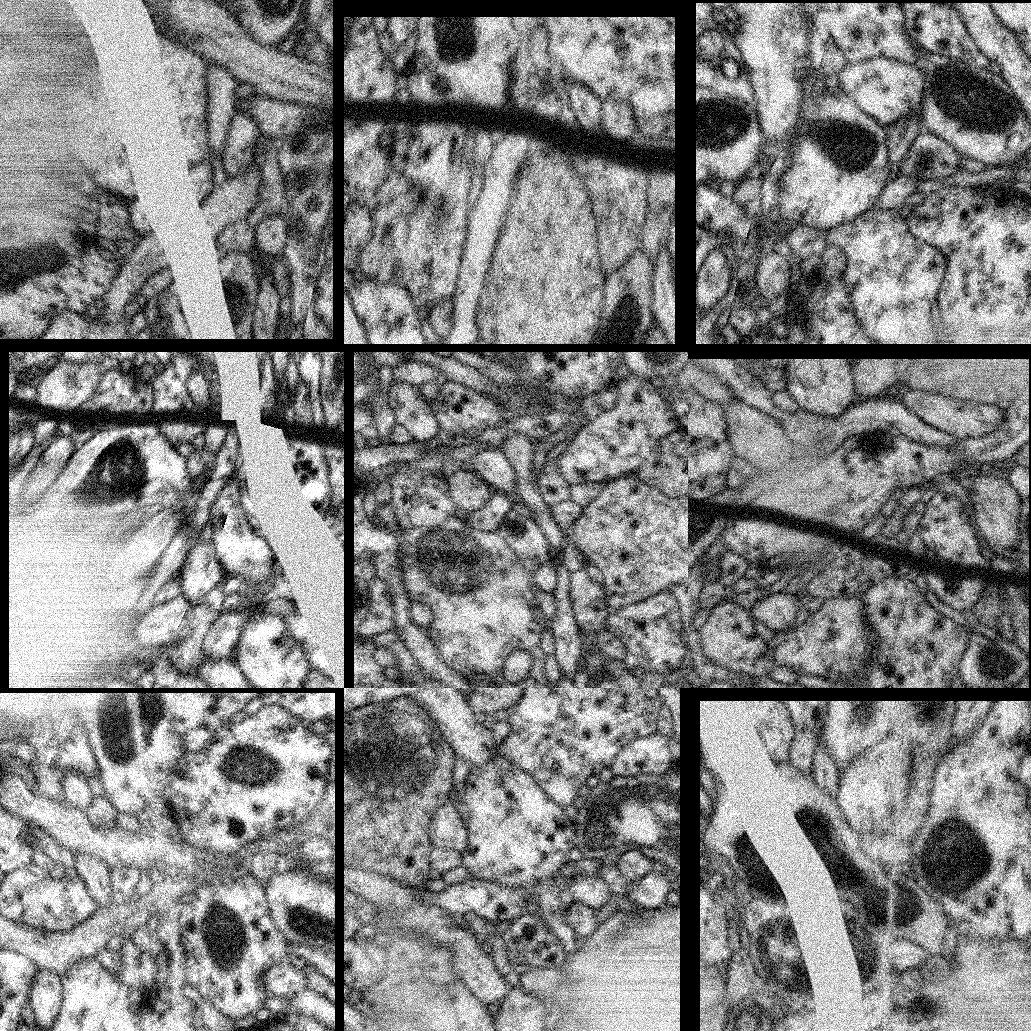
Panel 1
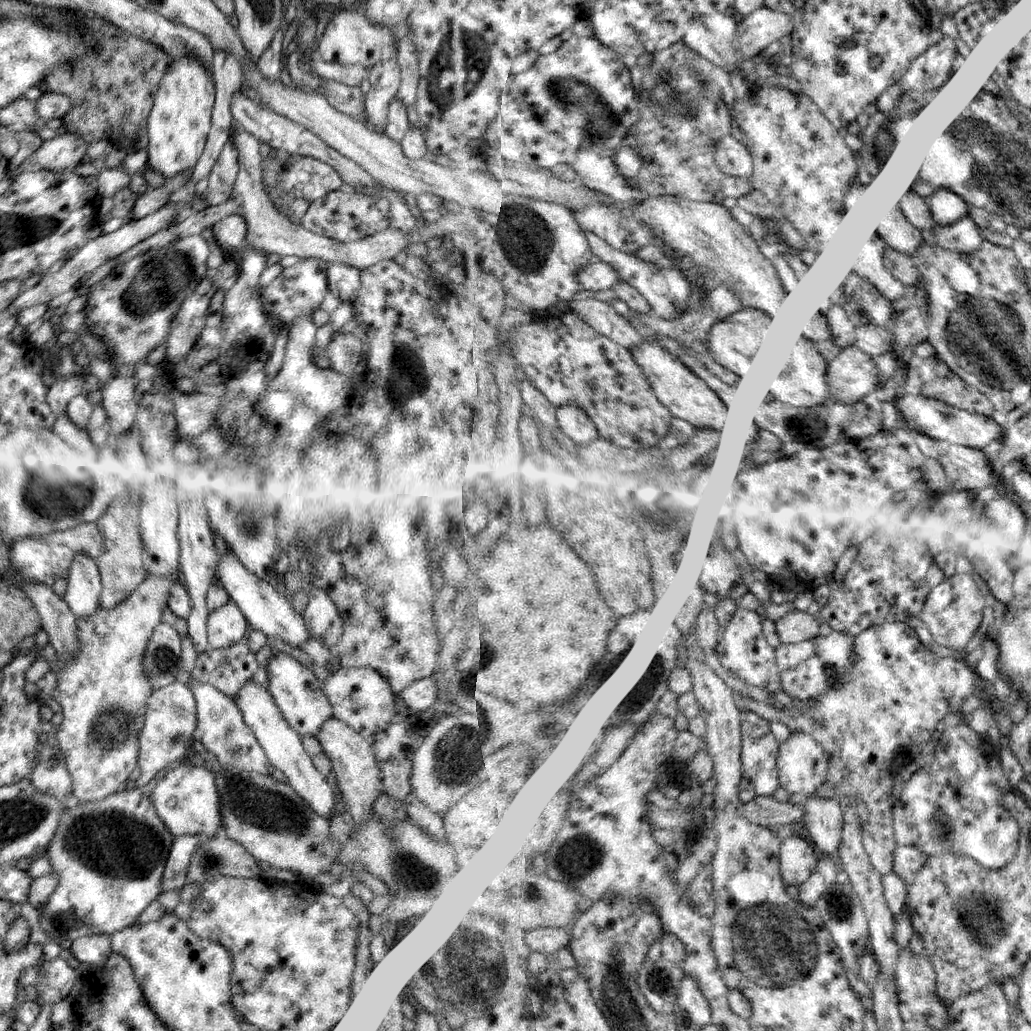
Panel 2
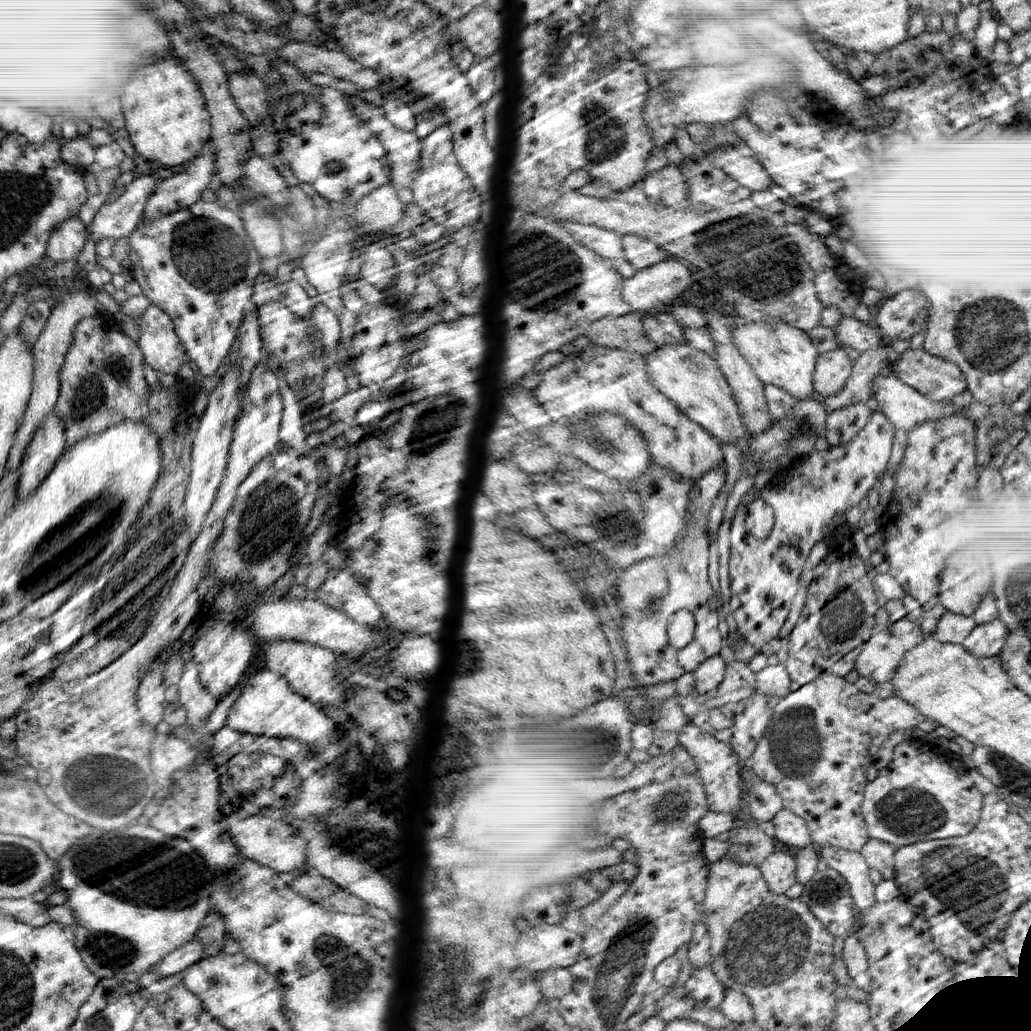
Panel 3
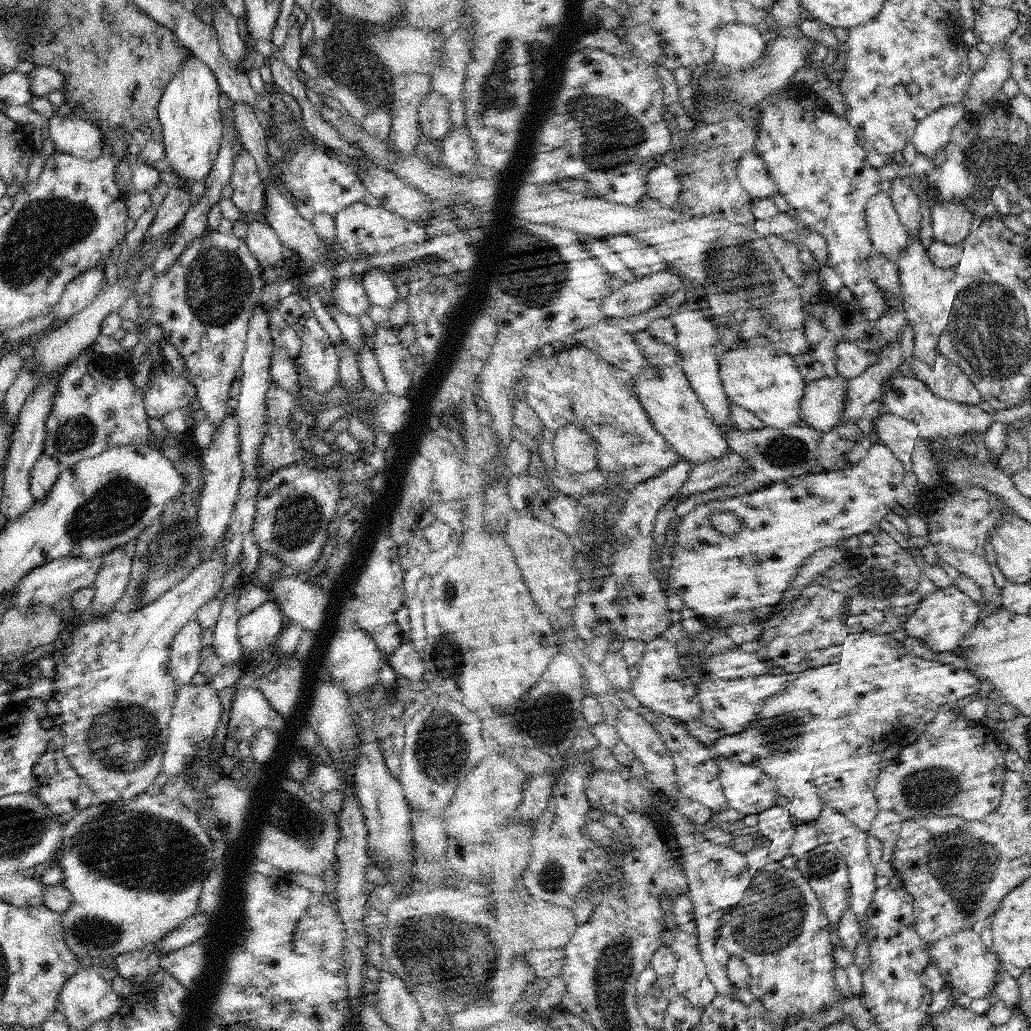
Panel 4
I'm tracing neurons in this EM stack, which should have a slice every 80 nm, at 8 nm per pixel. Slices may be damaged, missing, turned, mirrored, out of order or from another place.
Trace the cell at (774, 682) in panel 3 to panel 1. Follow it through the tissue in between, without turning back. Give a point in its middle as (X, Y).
(780, 610)

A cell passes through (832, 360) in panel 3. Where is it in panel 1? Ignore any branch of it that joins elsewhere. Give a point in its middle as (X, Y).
(876, 369)

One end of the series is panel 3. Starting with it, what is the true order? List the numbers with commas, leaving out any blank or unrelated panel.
3, 4, 2, 1

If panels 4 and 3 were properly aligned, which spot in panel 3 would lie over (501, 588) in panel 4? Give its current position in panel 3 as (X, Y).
(541, 602)

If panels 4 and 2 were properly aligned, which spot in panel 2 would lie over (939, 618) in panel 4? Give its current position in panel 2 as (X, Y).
(946, 609)

